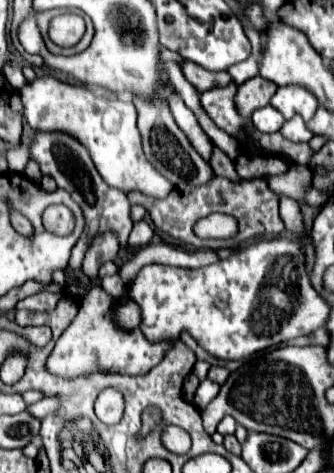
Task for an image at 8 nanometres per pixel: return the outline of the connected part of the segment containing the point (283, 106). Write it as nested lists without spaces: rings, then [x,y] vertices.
[[[284,86],[284,88],[278,88],[278,92],[272,96],[270,104],[286,118],[290,120],[292,116],[302,116],[304,122],[308,122],[314,114],[316,114],[316,108],[318,108],[318,102],[312,94],[308,94],[306,88],[302,86]]]

